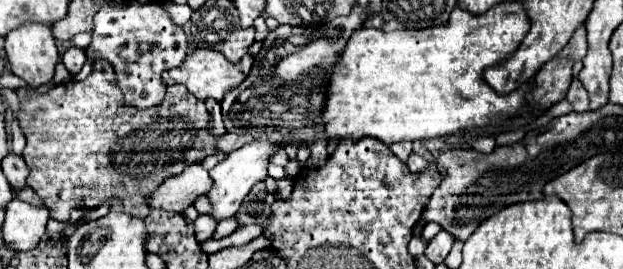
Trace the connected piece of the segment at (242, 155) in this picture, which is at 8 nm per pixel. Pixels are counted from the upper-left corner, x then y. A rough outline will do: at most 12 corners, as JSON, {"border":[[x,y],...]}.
{"border":[[253,140],[209,170],[211,216],[237,214],[283,146]]}

